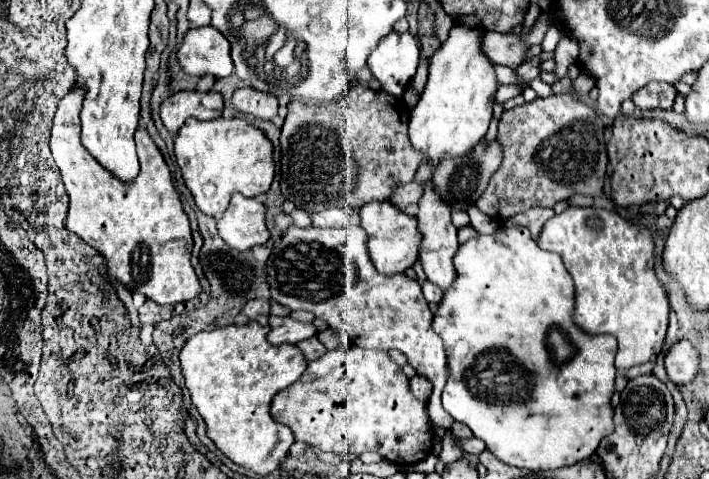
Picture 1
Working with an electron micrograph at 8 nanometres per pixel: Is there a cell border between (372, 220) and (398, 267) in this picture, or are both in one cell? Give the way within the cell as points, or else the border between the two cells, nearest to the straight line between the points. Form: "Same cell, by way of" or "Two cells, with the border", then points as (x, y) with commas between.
Same cell, by way of (376, 220), (389, 233), (393, 253)

